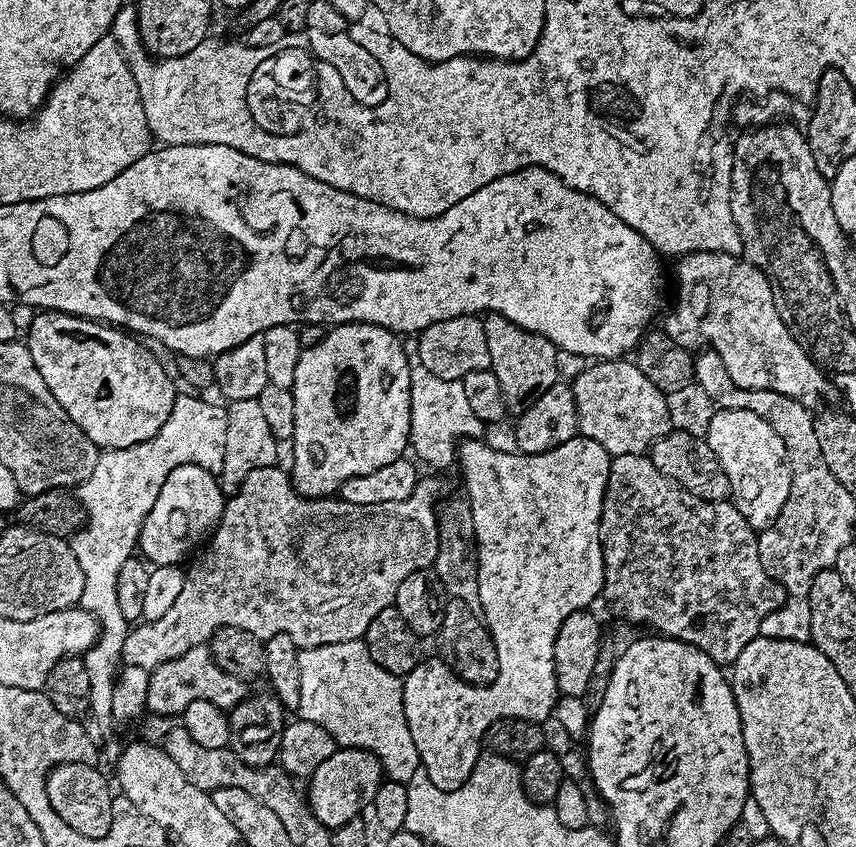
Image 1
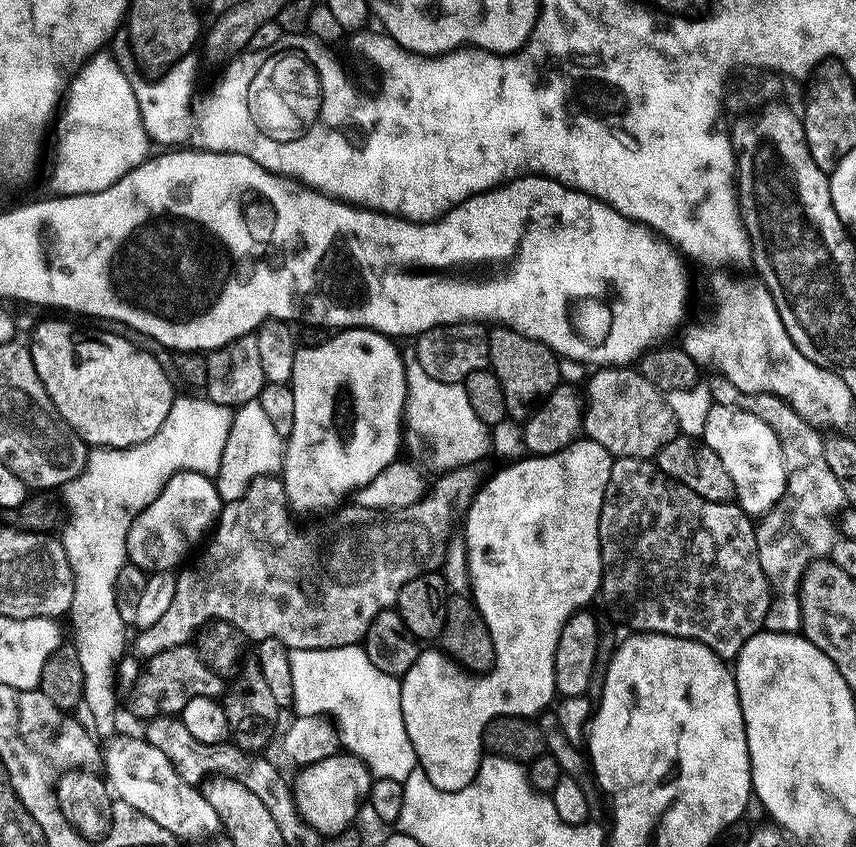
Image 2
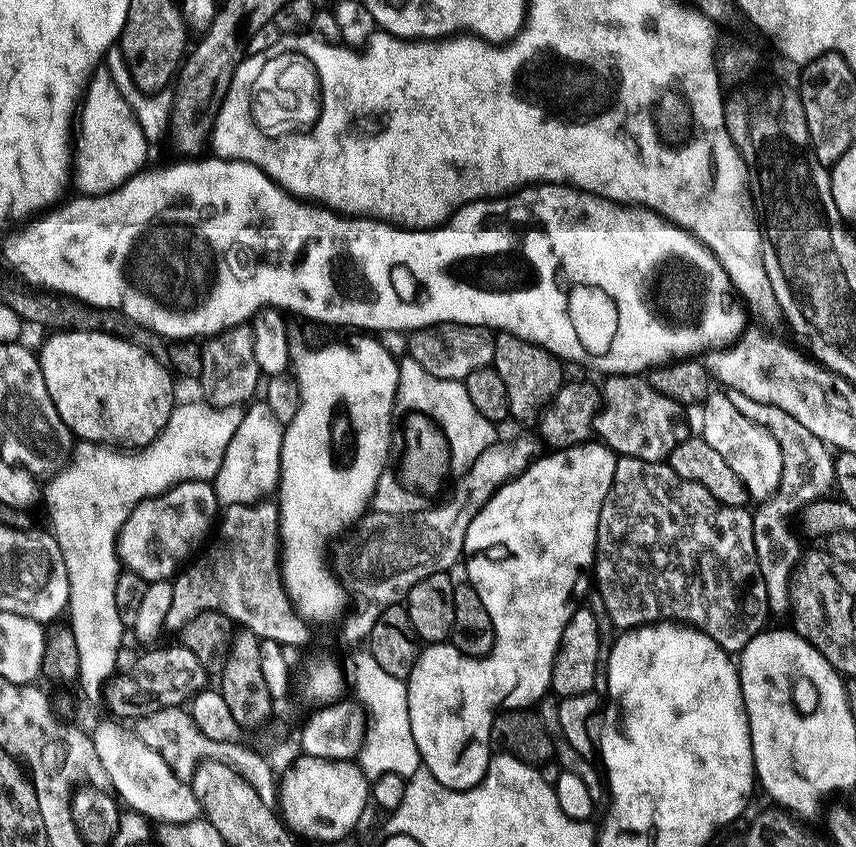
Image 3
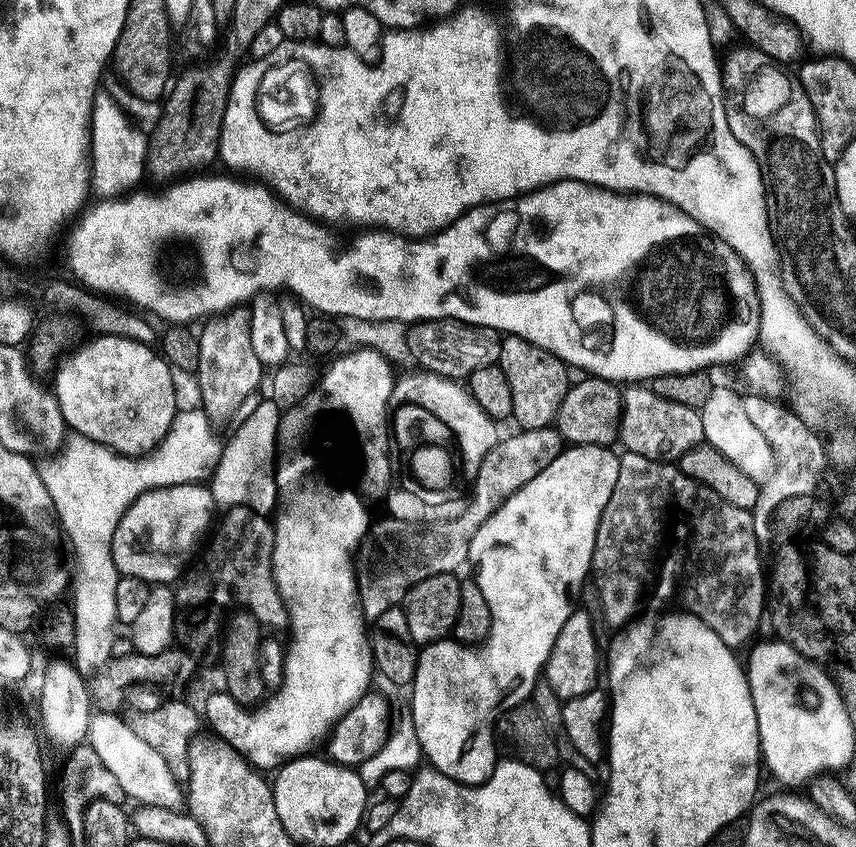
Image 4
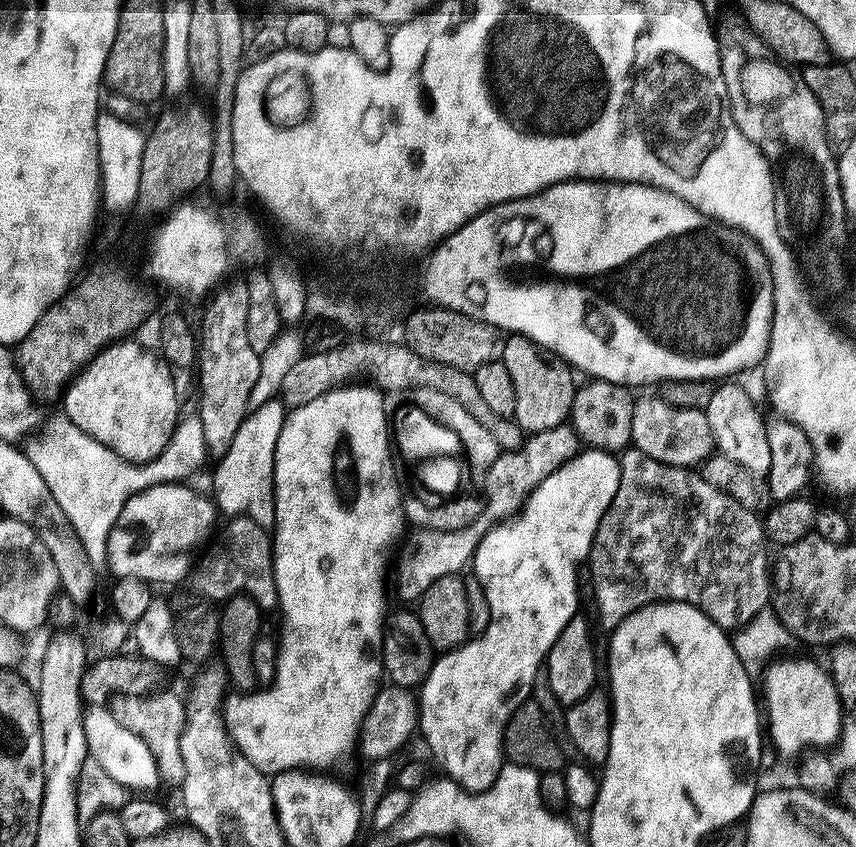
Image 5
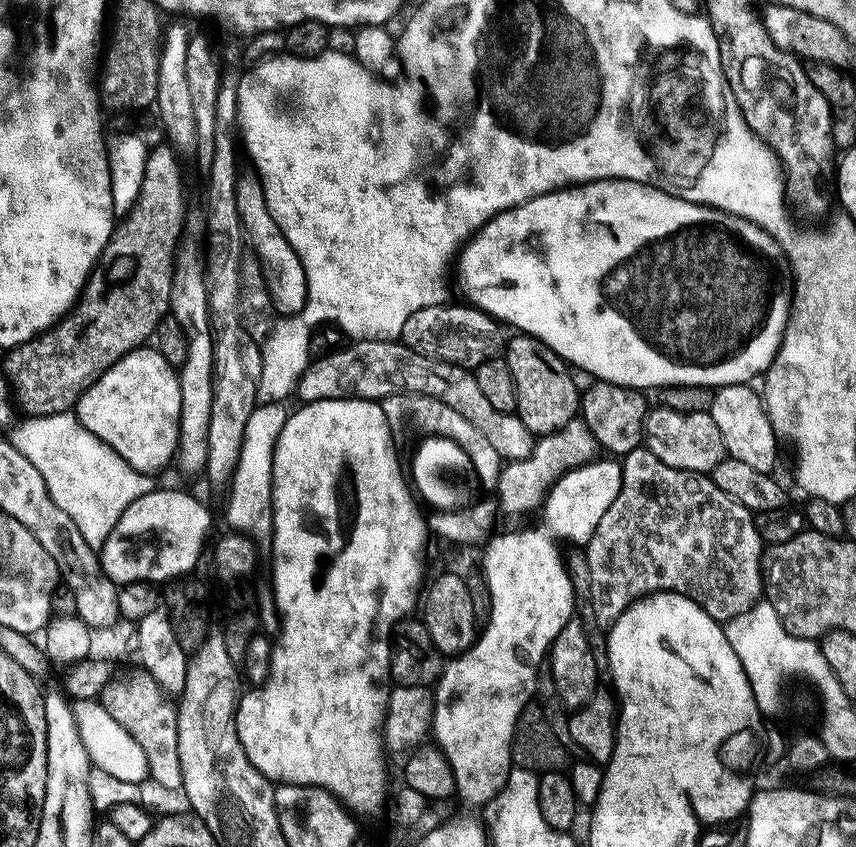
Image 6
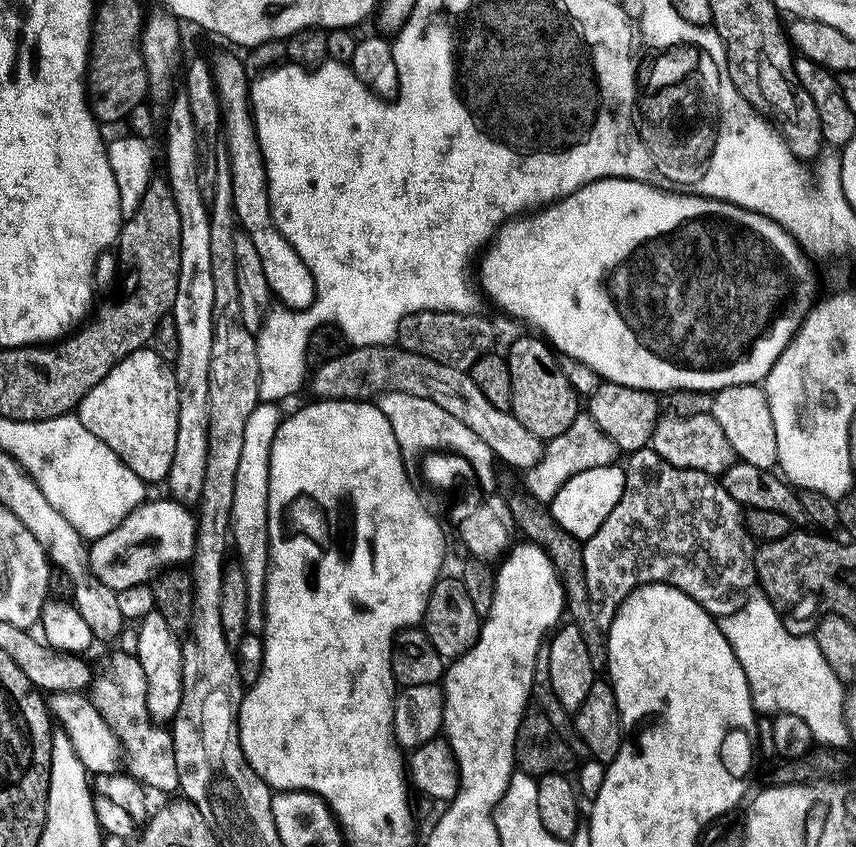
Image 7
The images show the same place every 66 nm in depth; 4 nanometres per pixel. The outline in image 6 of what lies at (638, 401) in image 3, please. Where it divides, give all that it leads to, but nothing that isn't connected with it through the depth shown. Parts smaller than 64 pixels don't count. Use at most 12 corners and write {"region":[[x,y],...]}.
{"region":[[653,407],[643,443],[666,466],[711,473],[726,458],[707,412]]}

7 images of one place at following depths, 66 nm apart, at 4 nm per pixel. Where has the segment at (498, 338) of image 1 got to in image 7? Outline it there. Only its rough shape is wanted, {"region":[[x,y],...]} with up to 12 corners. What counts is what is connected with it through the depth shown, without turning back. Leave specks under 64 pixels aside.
{"region":[[539,335],[509,346],[511,414],[547,442],[582,410]]}

